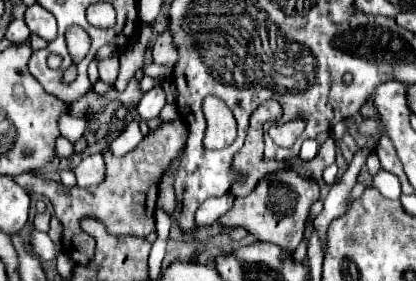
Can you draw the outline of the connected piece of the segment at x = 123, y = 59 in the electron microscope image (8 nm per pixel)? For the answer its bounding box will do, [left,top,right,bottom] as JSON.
[114,25,152,91]

